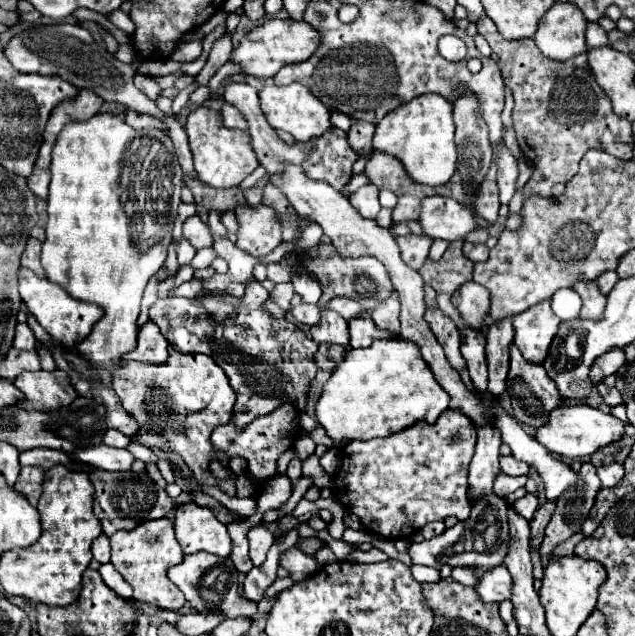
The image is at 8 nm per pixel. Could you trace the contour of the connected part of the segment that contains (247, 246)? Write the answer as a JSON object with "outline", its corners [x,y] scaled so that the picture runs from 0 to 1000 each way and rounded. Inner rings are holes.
{"outline":[[[375,325],[372,341],[378,351],[372,385],[397,404],[416,404],[444,382],[444,351],[425,325]]]}

